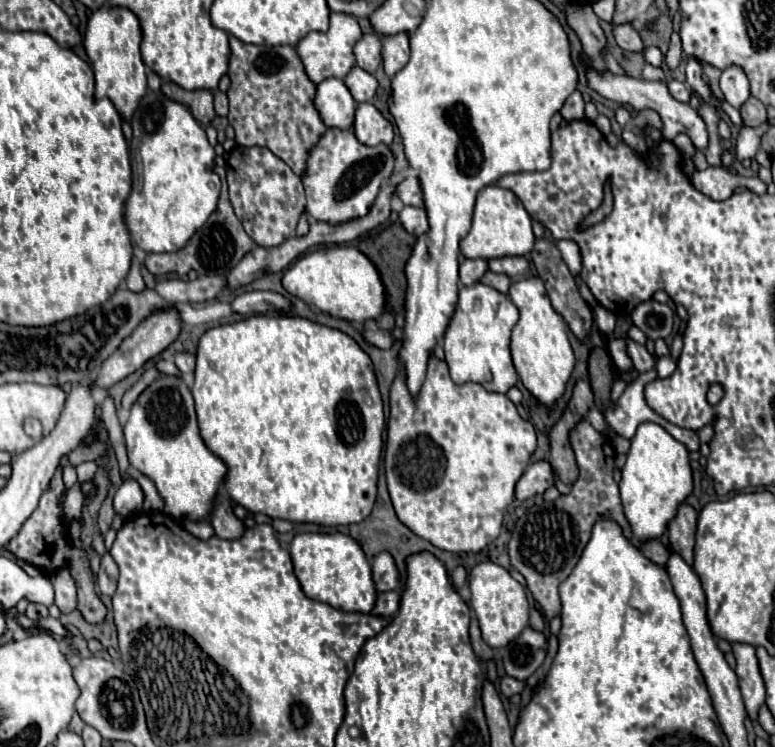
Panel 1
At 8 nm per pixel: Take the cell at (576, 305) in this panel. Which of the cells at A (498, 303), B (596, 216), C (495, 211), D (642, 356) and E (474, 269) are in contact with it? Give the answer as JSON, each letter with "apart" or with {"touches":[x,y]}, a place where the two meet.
{"A":"apart","B":"apart","C":{"touches":[532,247]},"D":"apart","E":"apart"}

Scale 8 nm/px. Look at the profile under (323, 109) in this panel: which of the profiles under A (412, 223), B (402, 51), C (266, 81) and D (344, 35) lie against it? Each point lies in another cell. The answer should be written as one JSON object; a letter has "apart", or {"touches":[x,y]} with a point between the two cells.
{"A":"apart","B":"apart","C":{"touches":[316,109]},"D":{"touches":[329,77]}}

